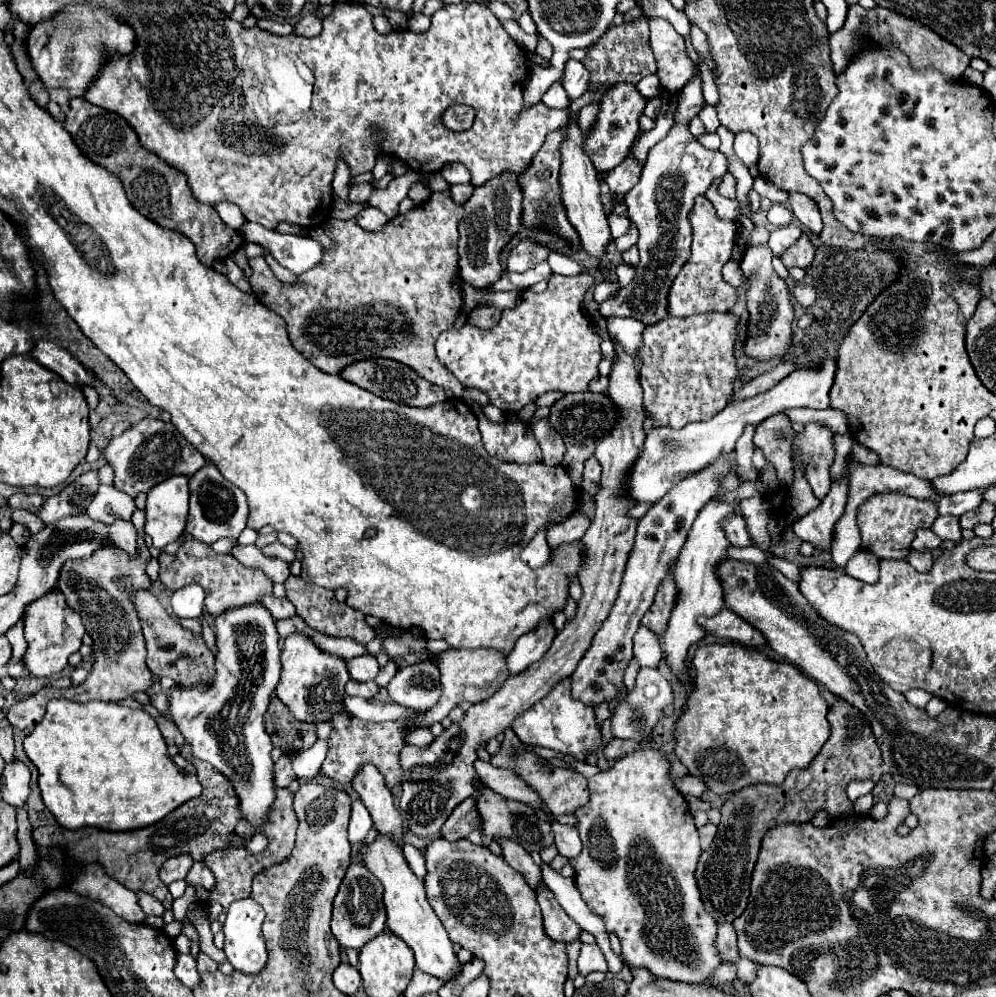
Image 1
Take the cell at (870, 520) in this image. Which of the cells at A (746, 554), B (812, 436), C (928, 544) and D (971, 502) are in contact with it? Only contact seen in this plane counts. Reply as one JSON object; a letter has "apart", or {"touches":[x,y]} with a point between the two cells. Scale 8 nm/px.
{"A":"apart","B":"apart","C":{"touches":[915,535]},"D":{"touches":[937,508]}}

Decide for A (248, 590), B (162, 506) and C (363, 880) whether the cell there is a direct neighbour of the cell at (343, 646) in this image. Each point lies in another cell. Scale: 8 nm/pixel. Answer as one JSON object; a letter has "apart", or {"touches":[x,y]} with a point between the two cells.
{"A":"apart","B":"apart","C":"apart"}

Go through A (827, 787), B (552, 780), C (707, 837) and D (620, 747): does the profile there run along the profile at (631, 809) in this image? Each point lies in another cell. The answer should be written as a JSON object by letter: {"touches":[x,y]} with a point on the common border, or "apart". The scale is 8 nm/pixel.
{"A":{"touches":[699,892]},"B":{"touches":[587,801]},"C":{"touches":[698,839]},"D":{"touches":[628,752]}}

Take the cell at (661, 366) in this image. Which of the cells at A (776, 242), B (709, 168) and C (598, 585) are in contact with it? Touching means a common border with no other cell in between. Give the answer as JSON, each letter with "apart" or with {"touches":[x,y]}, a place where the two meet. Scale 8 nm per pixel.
{"A":"apart","B":{"touches":[655,322]},"C":{"touches":[642,389]}}

